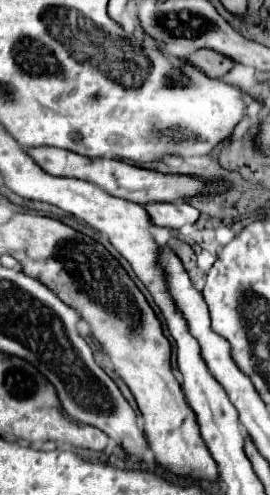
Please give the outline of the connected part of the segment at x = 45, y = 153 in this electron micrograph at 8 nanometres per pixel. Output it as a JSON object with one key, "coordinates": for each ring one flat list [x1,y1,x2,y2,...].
{"coordinates":[[38,146,38,148,24,148,24,152,48,174,52,176,68,176,68,178,80,178,86,182,94,182,102,190,106,190,110,196,126,198,138,204,148,202,174,202,174,200,188,200,194,196,214,196,224,194,232,188,230,180,226,178,202,178,196,174,162,174,156,170,140,168,134,164,128,164,118,158,86,158,70,150,54,148,54,146]]}

